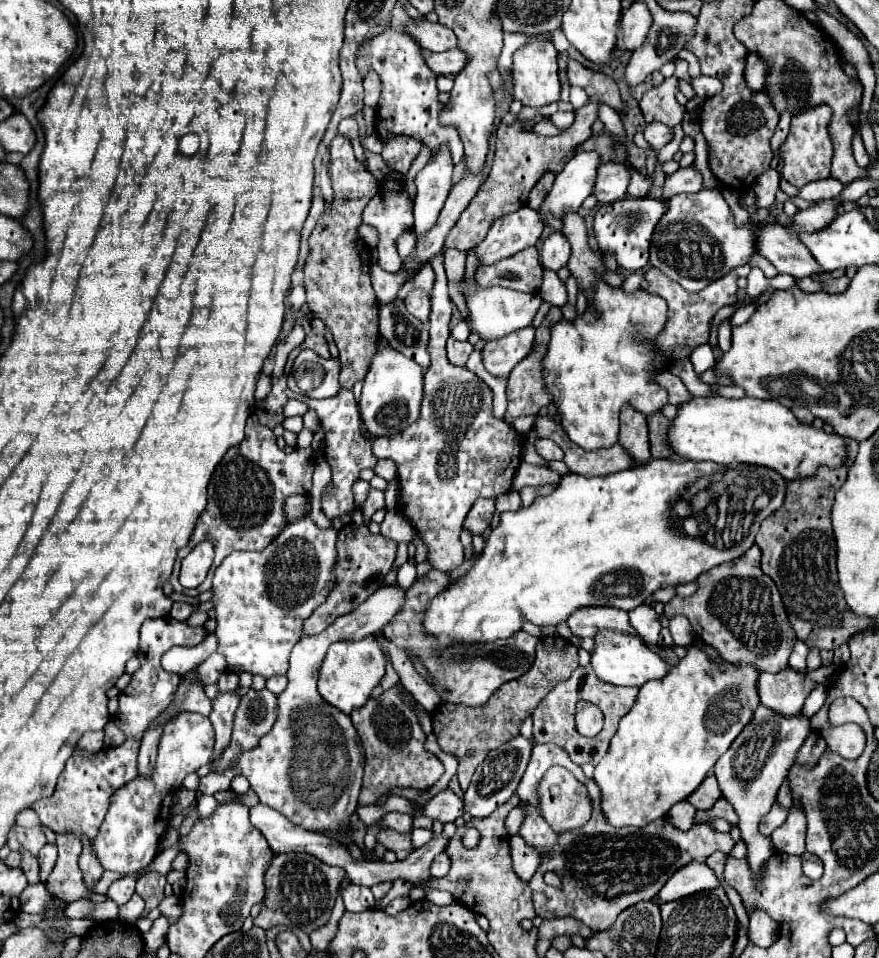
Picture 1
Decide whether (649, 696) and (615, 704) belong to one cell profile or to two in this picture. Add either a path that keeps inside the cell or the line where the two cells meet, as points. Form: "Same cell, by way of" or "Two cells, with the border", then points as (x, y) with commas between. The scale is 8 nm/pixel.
Two cells, with the border (595, 767), (608, 753), (611, 739), (618, 731), (620, 720), (630, 712), (632, 706), (637, 702), (639, 689)

